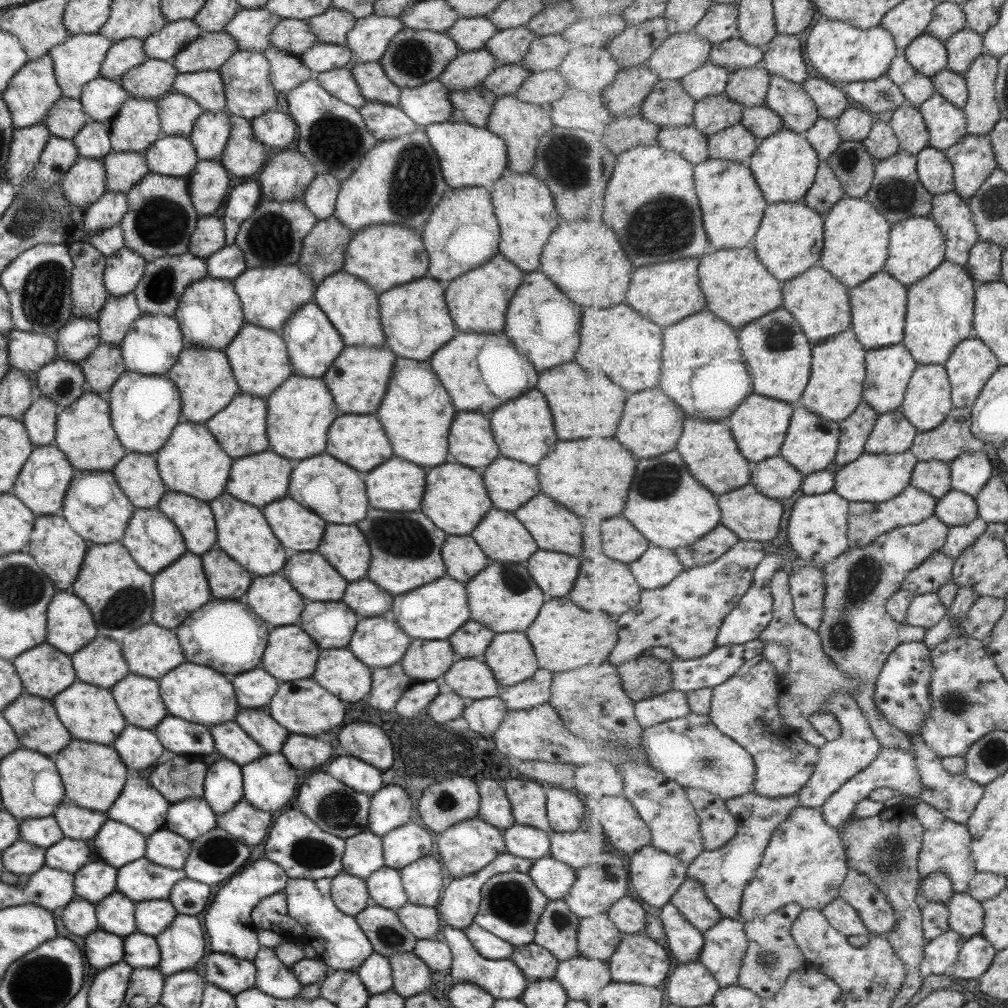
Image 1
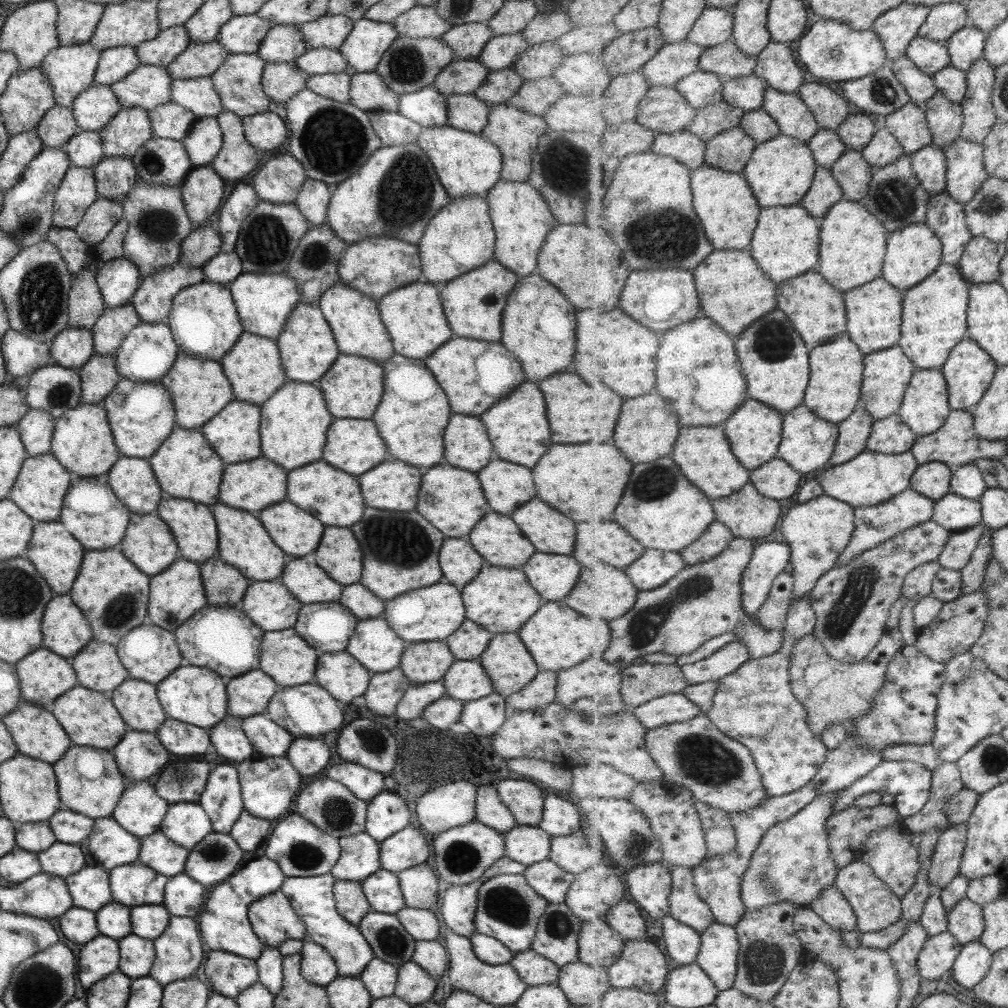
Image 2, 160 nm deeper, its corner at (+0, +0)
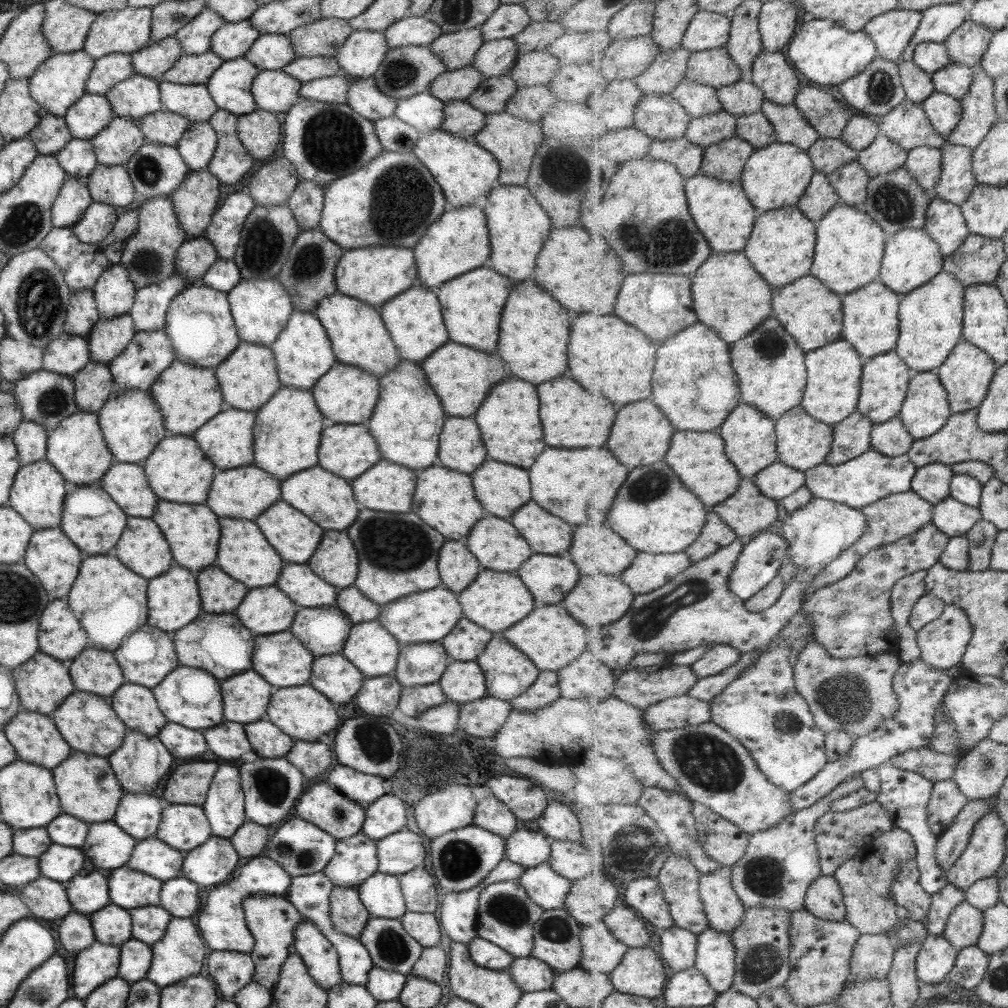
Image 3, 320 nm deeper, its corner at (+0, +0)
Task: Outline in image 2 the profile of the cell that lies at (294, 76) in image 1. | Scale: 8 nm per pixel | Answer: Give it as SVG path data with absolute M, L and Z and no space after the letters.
M267 62L262 70L261 90L269 101L285 104L304 89L308 78L294 62Z

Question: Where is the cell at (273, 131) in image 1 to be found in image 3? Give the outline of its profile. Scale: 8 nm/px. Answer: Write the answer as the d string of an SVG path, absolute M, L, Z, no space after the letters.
M255 111L237 115L237 139L254 160L272 156L282 139L280 120L273 113Z

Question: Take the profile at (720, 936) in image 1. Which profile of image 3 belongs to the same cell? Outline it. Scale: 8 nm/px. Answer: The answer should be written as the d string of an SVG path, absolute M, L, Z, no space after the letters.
M709 928L699 935L696 967L720 994L733 988L736 979L736 945L731 935Z

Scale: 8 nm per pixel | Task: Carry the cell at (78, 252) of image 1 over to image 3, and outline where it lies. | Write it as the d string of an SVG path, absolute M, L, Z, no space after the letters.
M78 290L72 293L67 303L62 332L87 338L98 319L93 293L90 290Z

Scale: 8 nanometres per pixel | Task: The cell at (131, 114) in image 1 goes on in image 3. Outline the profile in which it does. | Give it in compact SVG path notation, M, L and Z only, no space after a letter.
M112 117L106 128L89 140L97 164L107 167L124 166L145 142L139 131L139 122L120 117Z

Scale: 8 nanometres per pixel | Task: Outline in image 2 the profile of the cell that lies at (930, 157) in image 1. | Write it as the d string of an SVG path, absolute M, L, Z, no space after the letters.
M932 144L912 155L913 171L917 179L933 195L946 190L948 185L948 159L944 149Z

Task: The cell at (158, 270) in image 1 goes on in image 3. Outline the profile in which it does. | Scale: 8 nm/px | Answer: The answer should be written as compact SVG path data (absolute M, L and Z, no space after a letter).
M175 273L157 284L136 289L132 307L128 310L135 330L147 332L162 329L168 304L183 288L182 280Z

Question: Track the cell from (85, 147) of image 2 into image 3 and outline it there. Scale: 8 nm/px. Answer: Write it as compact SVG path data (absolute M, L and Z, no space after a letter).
M71 139L54 157L66 177L85 180L97 164L91 143L87 140Z

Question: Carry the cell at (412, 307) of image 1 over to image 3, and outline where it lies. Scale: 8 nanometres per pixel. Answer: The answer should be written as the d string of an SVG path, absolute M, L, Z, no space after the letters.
M409 287L382 305L379 314L400 358L423 360L436 348L448 341L448 334L442 321L441 307L434 290L426 287Z

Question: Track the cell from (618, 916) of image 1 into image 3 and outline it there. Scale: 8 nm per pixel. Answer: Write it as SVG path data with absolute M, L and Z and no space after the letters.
M620 904L615 907L607 914L604 922L611 932L630 948L647 946L651 942L651 934L647 930L644 918L629 906Z

